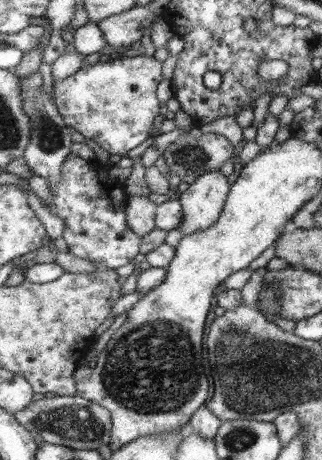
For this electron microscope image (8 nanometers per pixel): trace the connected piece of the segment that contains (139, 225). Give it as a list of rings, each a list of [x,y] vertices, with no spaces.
[[[137,195],[125,197],[125,215],[127,215],[127,225],[139,237],[147,235],[156,228],[155,210],[157,204],[148,197],[137,197]]]

